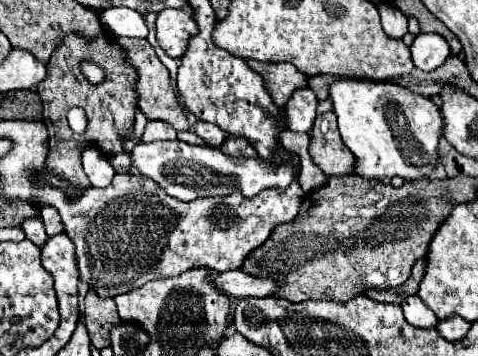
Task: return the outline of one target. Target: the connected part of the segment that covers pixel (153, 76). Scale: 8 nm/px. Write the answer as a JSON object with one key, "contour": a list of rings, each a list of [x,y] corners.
{"contour":[[[117,37],[117,43],[127,51],[127,61],[137,69],[139,73],[139,83],[137,83],[137,93],[139,93],[139,109],[149,121],[165,121],[175,127],[175,131],[189,131],[189,119],[185,115],[185,109],[181,107],[177,93],[173,89],[171,77],[167,67],[159,61],[155,55],[151,43],[147,39],[129,39],[129,37]]]}

